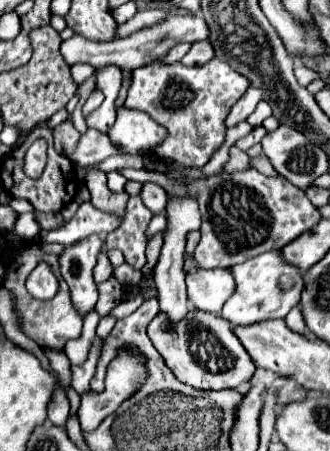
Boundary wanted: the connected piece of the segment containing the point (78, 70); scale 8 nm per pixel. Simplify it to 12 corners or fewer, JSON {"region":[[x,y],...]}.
{"region":[[75,64],[71,78],[77,84],[87,80],[95,68],[89,64]]}

